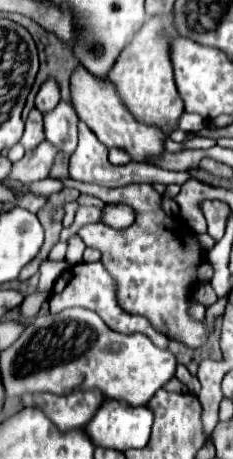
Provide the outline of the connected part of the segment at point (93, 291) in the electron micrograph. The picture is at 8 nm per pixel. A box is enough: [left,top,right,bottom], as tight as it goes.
[49,262,169,348]

